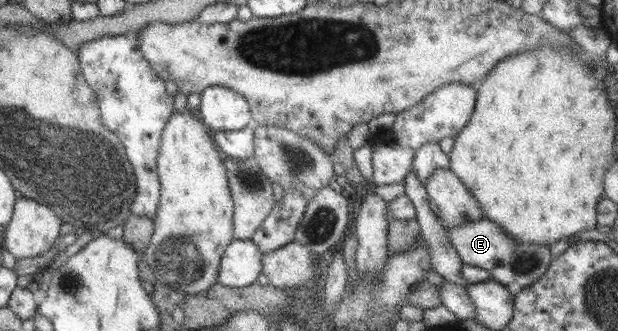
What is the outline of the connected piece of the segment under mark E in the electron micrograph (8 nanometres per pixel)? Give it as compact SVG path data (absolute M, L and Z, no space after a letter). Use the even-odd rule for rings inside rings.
M487 218L465 225L455 225L450 227L447 233L452 247L464 264L484 269L489 273L489 279L503 286L515 283L523 288L535 283L545 274L553 259L547 244L518 242Z

